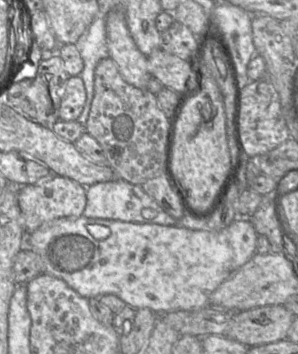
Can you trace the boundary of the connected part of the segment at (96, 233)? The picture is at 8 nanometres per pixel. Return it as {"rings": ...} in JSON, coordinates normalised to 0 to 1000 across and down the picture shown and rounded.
{"rings":[[[272,607],[262,616],[191,616],[141,633],[87,667],[81,701],[104,701],[134,723],[144,771],[215,794],[279,842],[376,831],[450,873],[497,870],[544,890],[701,864],[701,833],[859,715],[862,669],[836,616],[792,616],[745,650],[641,650],[534,633],[305,619]]]}

